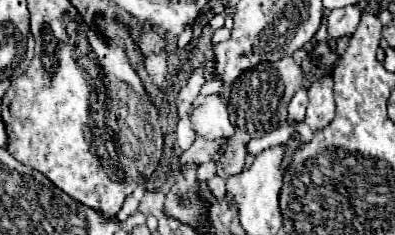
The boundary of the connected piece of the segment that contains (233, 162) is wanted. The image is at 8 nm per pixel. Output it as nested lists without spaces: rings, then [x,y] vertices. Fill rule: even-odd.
[[[285,56],[277,62],[261,62],[255,68],[245,70],[237,82],[233,84],[233,94],[229,98],[229,106],[237,114],[237,130],[235,136],[227,142],[223,160],[227,166],[217,166],[217,174],[221,178],[229,178],[233,174],[239,174],[243,170],[243,162],[247,156],[247,142],[253,138],[261,138],[263,134],[275,130],[279,122],[287,118],[287,106],[293,98],[293,94],[303,86],[305,74],[301,66],[293,60],[293,56]]]

